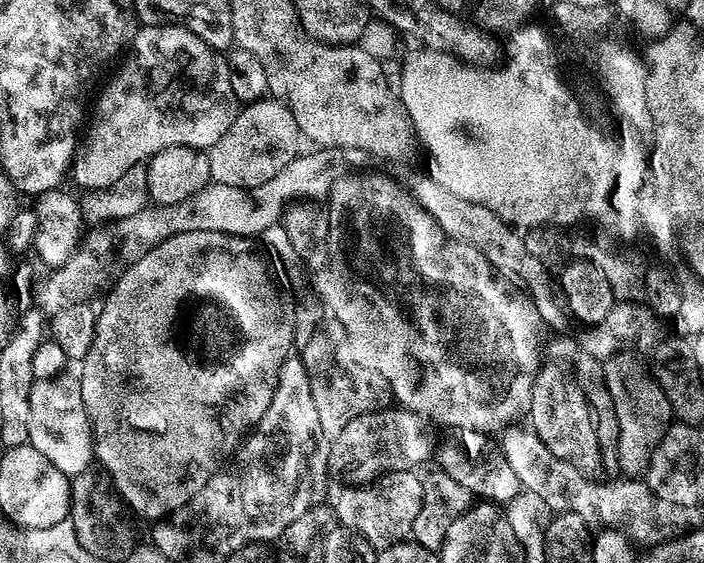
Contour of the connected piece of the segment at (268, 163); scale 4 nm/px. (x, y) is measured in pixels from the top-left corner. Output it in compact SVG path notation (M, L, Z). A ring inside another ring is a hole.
M261 98L245 103L236 117L227 121L224 133L207 149L208 172L211 183L253 188L271 178L278 164L272 159L276 156L276 147L284 140L284 127L290 120L283 107L271 98Z

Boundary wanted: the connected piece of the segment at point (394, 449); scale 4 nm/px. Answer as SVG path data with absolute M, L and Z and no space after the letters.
M392 406L388 413L371 410L354 418L342 427L340 432L331 437L332 445L328 448L328 472L344 486L359 486L371 483L373 480L385 475L387 472L407 472L416 470L419 464L424 464L428 459L433 459L434 444L428 437L429 421L424 417L409 412L406 408Z

